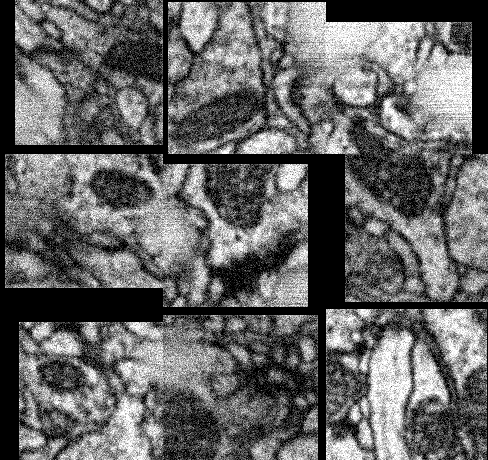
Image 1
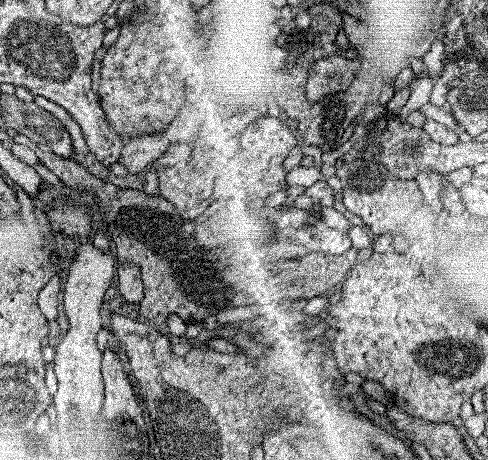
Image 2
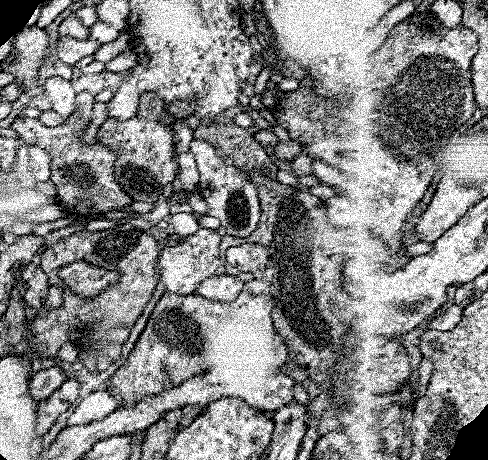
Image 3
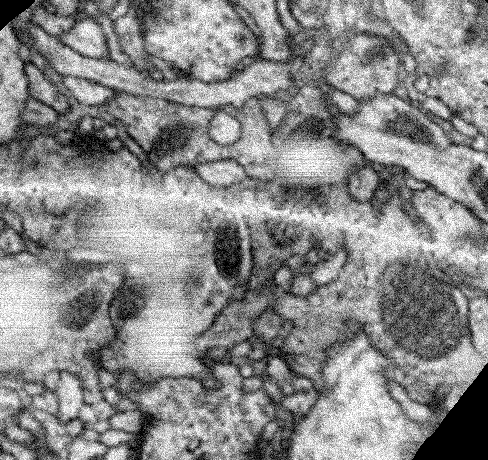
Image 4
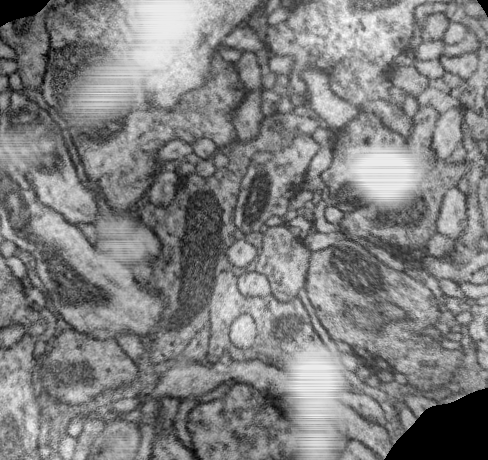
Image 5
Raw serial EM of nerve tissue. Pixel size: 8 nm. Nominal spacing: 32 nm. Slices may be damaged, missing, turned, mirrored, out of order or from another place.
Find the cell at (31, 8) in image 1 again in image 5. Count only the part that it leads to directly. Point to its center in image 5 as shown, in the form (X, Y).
(66, 443)

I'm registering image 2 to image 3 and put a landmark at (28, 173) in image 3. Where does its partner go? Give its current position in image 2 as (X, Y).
(439, 117)

